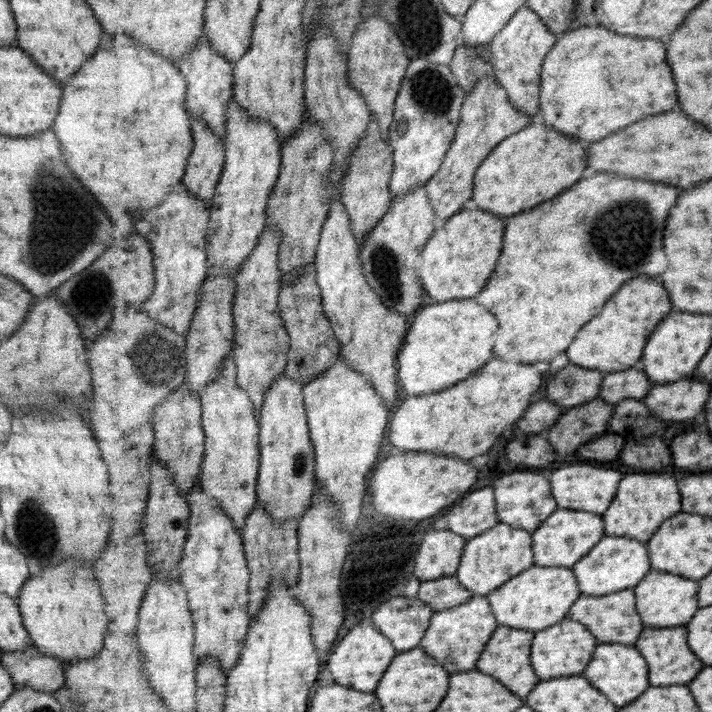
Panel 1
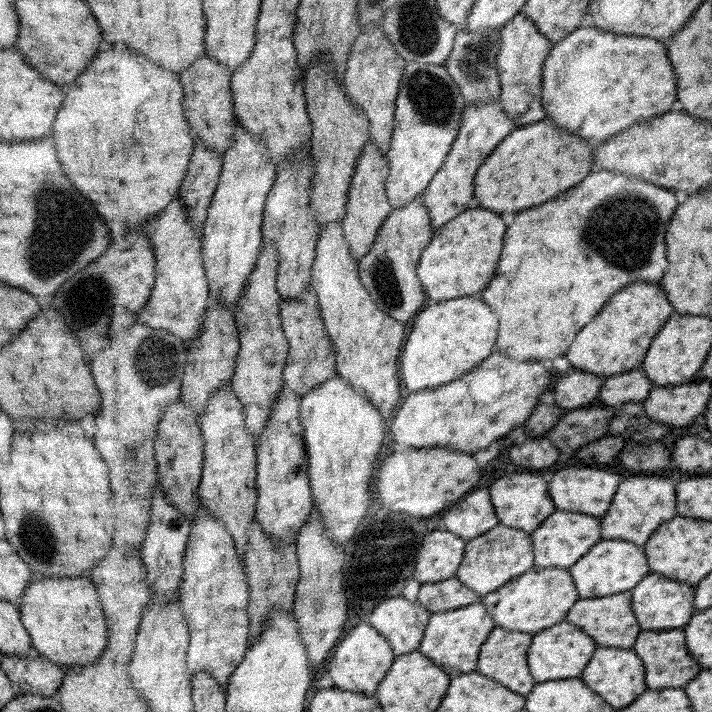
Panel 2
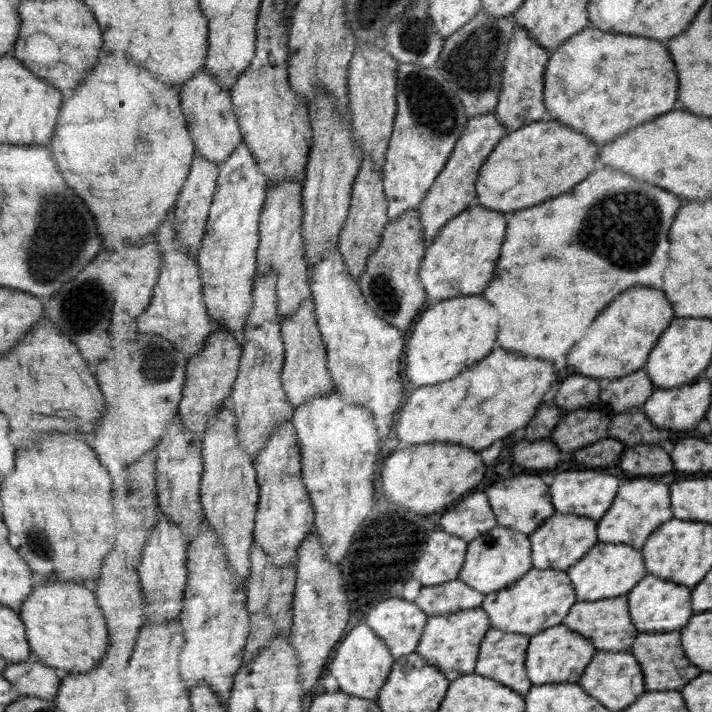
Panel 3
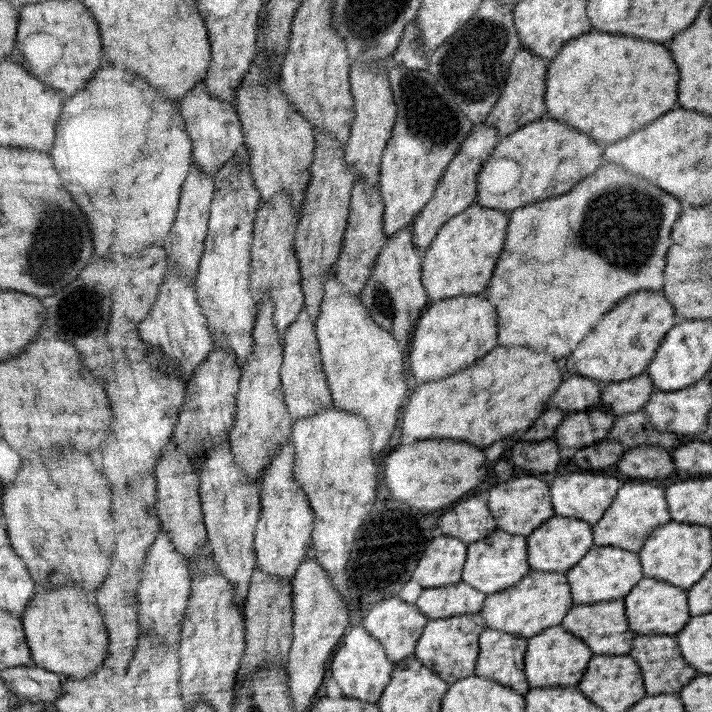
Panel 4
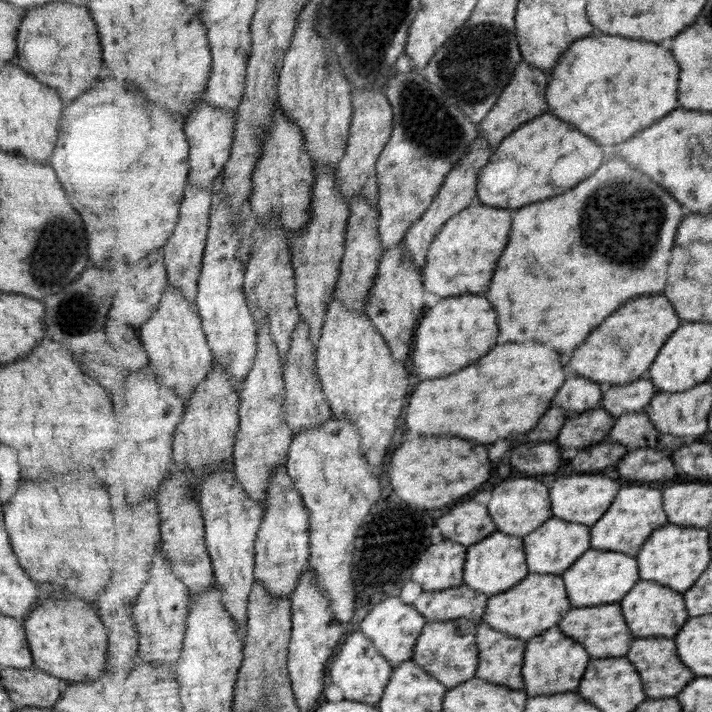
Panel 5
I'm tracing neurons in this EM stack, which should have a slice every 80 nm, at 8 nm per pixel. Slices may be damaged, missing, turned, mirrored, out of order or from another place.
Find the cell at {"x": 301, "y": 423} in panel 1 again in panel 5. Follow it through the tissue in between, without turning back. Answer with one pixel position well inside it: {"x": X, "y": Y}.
{"x": 284, "y": 545}

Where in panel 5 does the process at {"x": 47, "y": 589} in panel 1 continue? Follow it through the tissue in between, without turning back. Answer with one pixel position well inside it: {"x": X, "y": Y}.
{"x": 66, "y": 638}

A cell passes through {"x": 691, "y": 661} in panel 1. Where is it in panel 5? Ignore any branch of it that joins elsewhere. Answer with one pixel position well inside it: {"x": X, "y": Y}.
{"x": 665, "y": 676}

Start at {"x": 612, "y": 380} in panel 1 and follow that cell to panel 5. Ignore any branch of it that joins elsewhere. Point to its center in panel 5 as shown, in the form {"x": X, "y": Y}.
{"x": 623, "y": 400}

